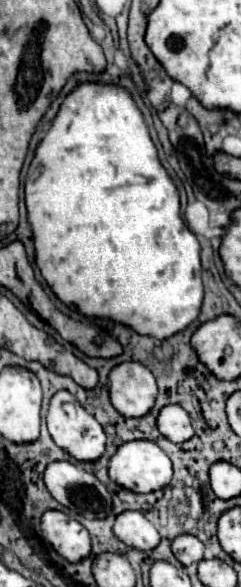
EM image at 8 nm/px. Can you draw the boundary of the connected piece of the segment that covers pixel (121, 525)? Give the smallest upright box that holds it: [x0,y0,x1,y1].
[114,510,160,550]

